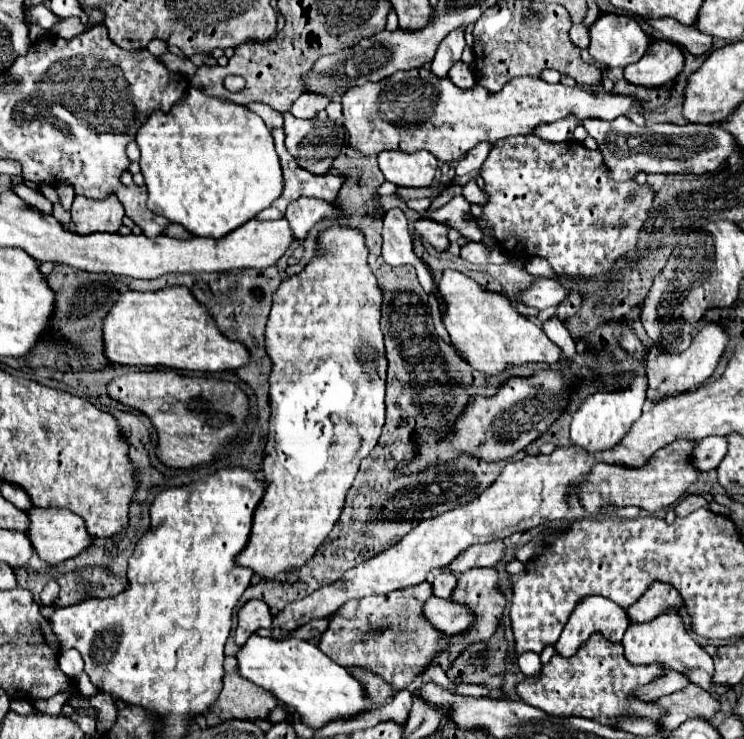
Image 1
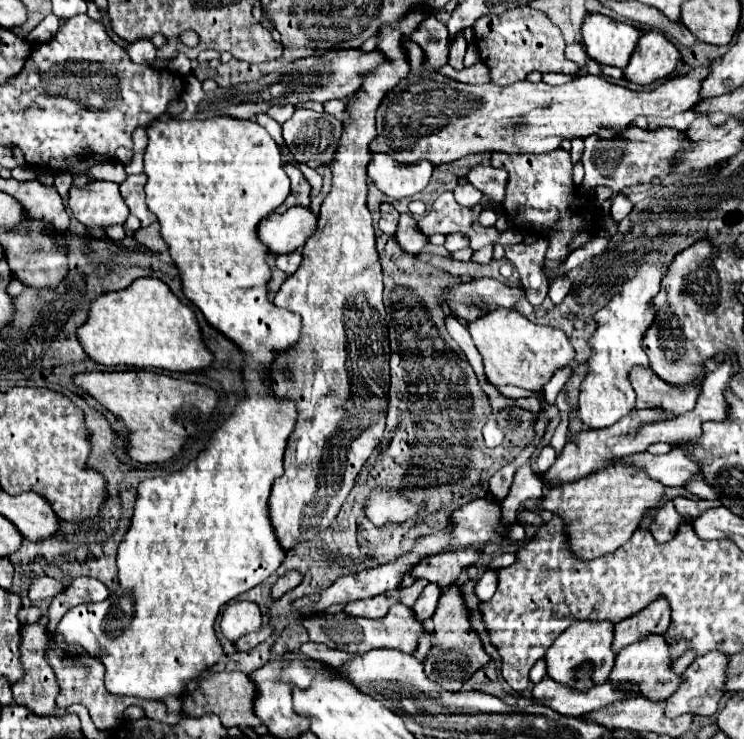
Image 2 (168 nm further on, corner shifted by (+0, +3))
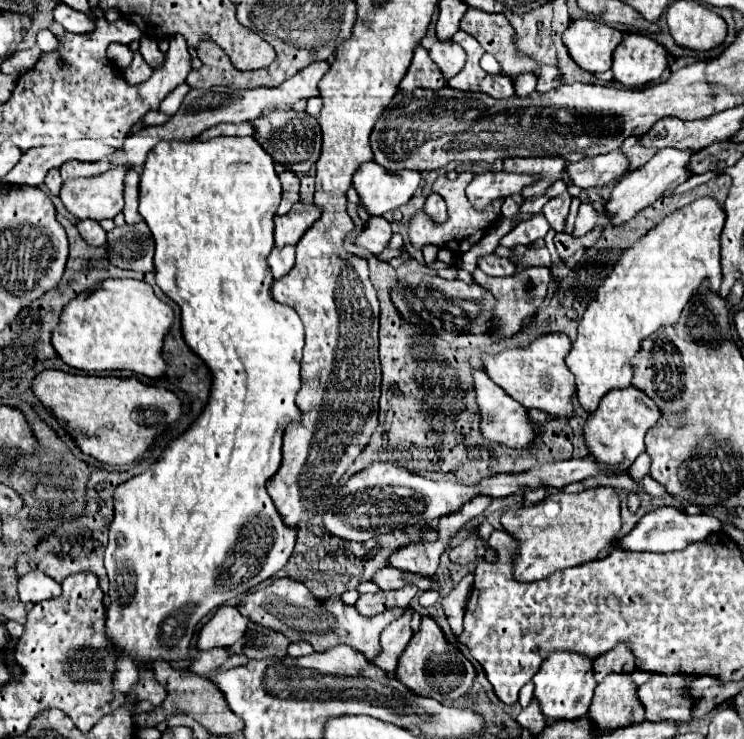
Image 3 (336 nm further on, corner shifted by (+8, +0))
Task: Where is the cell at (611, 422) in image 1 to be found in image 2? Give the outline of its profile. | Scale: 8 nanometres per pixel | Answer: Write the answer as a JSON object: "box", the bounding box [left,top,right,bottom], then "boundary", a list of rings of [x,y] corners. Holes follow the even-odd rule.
{"box":[579,263,667,429],"boundary":[[[643,263],[639,265],[633,279],[625,281],[621,291],[609,299],[609,303],[599,309],[593,319],[597,323],[595,333],[589,339],[589,349],[593,351],[587,365],[589,371],[581,383],[579,393],[579,417],[585,427],[599,429],[617,423],[623,415],[635,411],[635,391],[627,379],[629,369],[635,365],[647,367],[649,359],[641,341],[645,331],[655,323],[657,311],[653,309],[653,297],[661,289],[661,279],[667,267],[663,263]]]}

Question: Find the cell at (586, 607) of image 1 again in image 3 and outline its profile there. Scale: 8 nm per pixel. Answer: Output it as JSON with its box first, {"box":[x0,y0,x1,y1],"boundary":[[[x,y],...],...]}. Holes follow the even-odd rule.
{"box":[533,650,597,720],"boundary":[[[555,650],[541,666],[541,670],[533,676],[535,682],[535,698],[541,704],[543,714],[549,720],[575,720],[589,712],[589,702],[593,698],[593,690],[597,688],[597,680],[593,674],[593,660],[585,658],[585,654],[569,654],[569,650]]]}

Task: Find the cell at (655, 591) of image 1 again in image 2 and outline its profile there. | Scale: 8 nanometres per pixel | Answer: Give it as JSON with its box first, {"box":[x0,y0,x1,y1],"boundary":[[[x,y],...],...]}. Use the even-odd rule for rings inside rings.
{"box":[613,599,669,653],"boundary":[[[657,599],[645,611],[639,611],[637,615],[617,623],[613,653],[619,653],[623,647],[641,641],[647,635],[661,635],[667,631],[667,627],[669,627],[669,605],[665,603],[665,599]]]}

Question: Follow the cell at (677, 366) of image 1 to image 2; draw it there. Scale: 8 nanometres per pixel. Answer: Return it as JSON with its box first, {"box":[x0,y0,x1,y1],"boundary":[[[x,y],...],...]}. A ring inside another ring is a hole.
{"box":[631,367,701,415],"boundary":[[[633,367],[631,371],[631,387],[637,395],[637,409],[663,409],[665,415],[683,415],[695,407],[697,395],[701,387],[685,385],[681,393],[677,393],[677,387],[669,387],[663,379],[657,379],[653,371],[647,367]]]}

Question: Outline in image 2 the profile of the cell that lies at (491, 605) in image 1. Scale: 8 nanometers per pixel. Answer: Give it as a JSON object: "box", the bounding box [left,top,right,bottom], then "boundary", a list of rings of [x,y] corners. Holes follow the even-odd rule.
{"box":[423,587,489,691],"boundary":[[[451,587],[447,593],[441,595],[439,605],[433,613],[433,635],[437,639],[437,643],[431,647],[429,655],[425,657],[423,665],[425,665],[425,675],[439,683],[445,691],[461,691],[461,685],[481,667],[485,667],[489,663],[489,655],[485,653],[485,649],[481,647],[481,641],[477,637],[477,633],[471,631],[471,623],[469,623],[469,611],[463,603],[463,597],[459,593],[457,587]]]}

